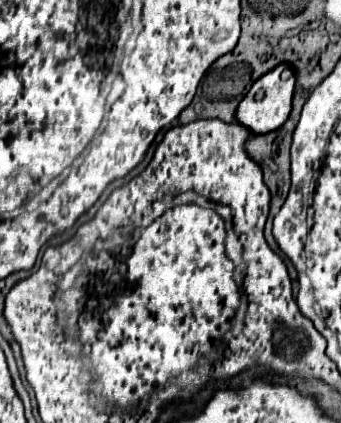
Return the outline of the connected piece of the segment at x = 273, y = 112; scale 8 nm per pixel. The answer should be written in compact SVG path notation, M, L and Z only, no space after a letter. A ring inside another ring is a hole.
M278 64L262 78L258 78L238 106L238 122L246 124L254 134L266 134L270 130L276 130L288 120L296 80L294 76L282 80L280 74L284 68L286 64ZM260 88L264 90L264 98L256 98L256 92Z

